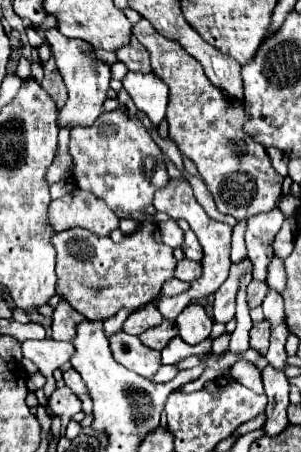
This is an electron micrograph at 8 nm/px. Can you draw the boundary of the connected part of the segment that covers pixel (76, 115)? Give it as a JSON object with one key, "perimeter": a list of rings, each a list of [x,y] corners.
{"perimeter":[[[58,29],[46,31],[46,39],[56,59],[58,71],[64,77],[64,83],[68,87],[68,101],[58,111],[58,127],[68,127],[68,129],[74,129],[80,125],[90,127],[96,121],[96,117],[102,113],[102,105],[106,101],[108,83],[110,83],[110,67],[92,55],[92,47],[86,45],[86,41],[68,39],[62,33],[58,33]]]}

